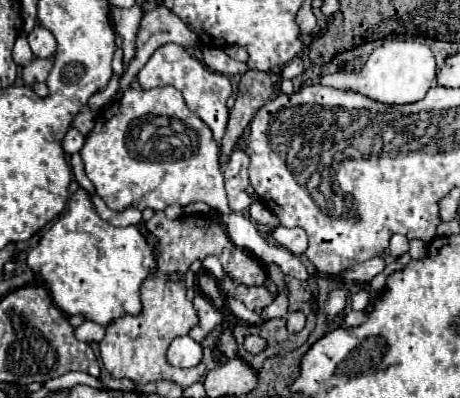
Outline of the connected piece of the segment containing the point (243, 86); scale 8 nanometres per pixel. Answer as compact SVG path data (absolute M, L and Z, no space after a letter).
M253 69L243 73L241 83L239 83L237 101L229 113L229 125L227 125L227 133L223 137L221 163L227 163L229 155L233 153L235 145L239 143L243 131L249 127L251 119L271 97L271 91L273 91L273 83L271 83L269 73L253 71Z

